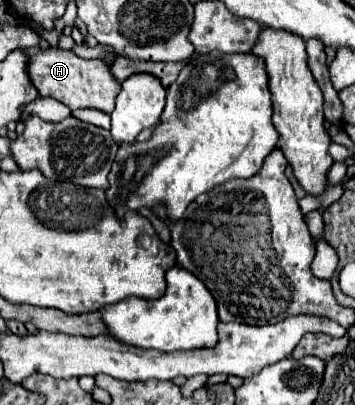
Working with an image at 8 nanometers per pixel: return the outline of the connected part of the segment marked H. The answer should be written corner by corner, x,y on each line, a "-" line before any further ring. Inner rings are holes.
29,48
25,52
29,52
29,76
39,90
39,96
51,96
71,110
95,108
107,114
113,112
121,84
113,78
109,64
105,64
103,60
83,60
71,50
61,48
49,48
45,52
39,48

